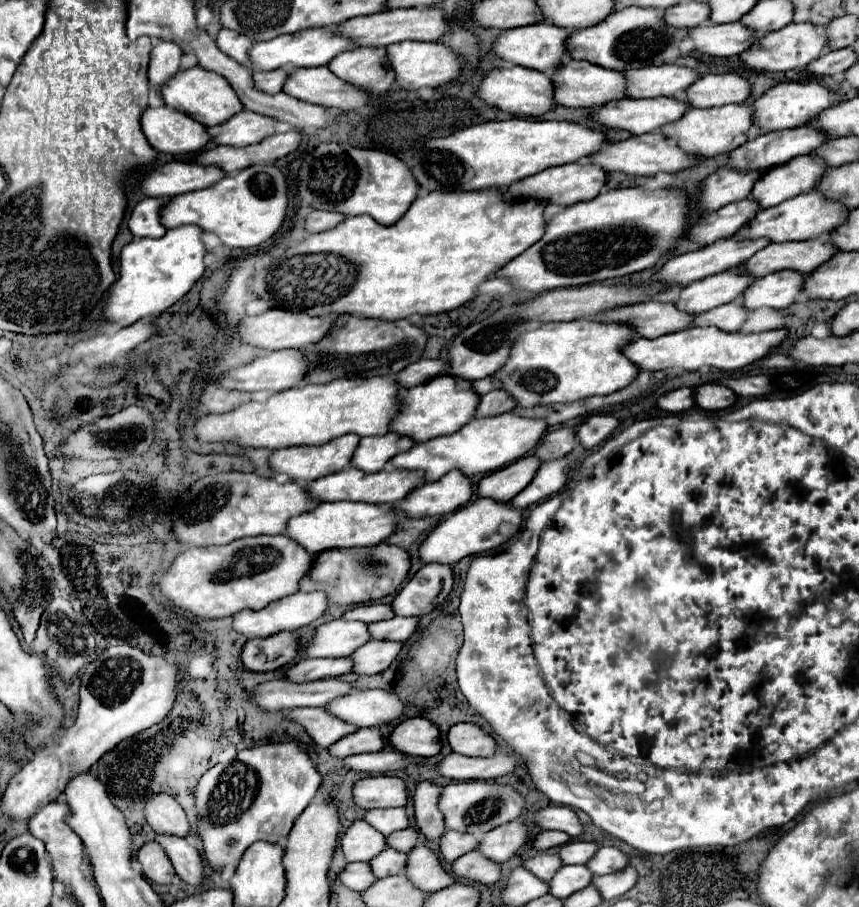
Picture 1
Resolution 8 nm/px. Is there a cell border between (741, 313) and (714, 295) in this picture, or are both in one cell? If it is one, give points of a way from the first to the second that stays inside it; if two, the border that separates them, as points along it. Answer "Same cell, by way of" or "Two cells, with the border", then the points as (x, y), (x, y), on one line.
Two cells, with the border (694, 315), (712, 310), (729, 302), (739, 301)

